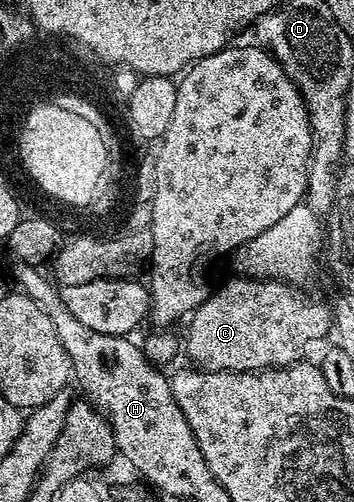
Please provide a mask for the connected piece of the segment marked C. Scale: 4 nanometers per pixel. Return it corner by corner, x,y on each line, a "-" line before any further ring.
232,276
225,286
211,291
208,299
193,310
188,322
188,335
183,335
182,350
193,367
201,370
230,370
233,372
255,372
279,370
281,366
292,366
305,357
304,349
311,342
324,338
334,326
334,314
324,302
303,294
303,289
293,288
287,282
273,282
259,278

